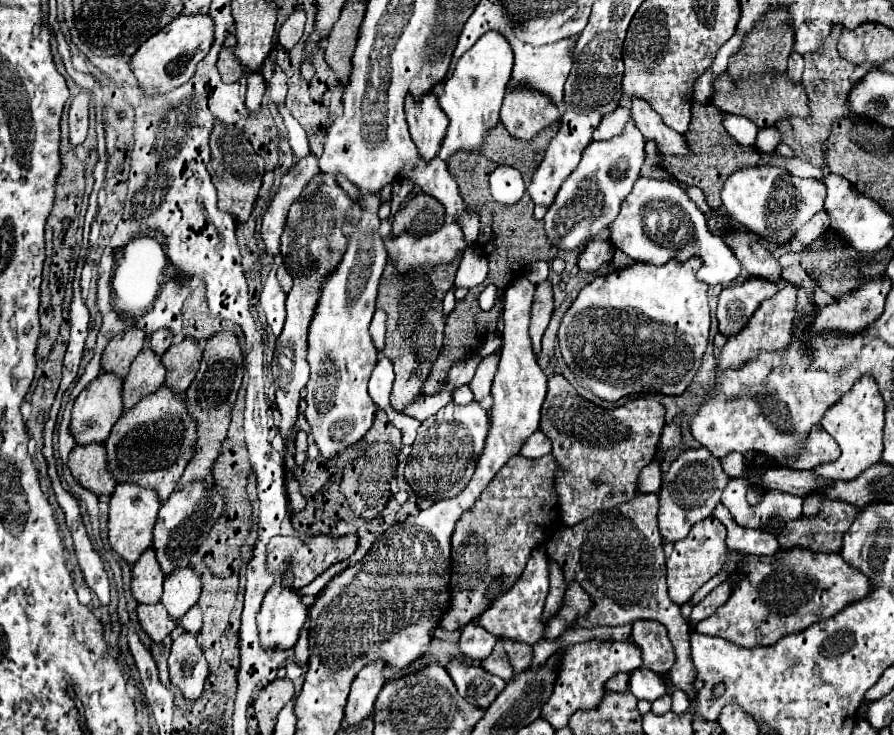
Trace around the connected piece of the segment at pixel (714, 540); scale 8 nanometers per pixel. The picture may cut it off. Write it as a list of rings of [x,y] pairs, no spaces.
[[[710,516],[710,518],[694,524],[694,528],[690,530],[690,534],[684,540],[674,542],[672,556],[666,562],[666,580],[668,580],[670,600],[676,604],[688,602],[688,598],[700,586],[704,586],[710,578],[714,578],[716,574],[722,572],[722,568],[726,566],[726,558],[730,554],[732,552],[726,546],[726,528],[718,518]]]

